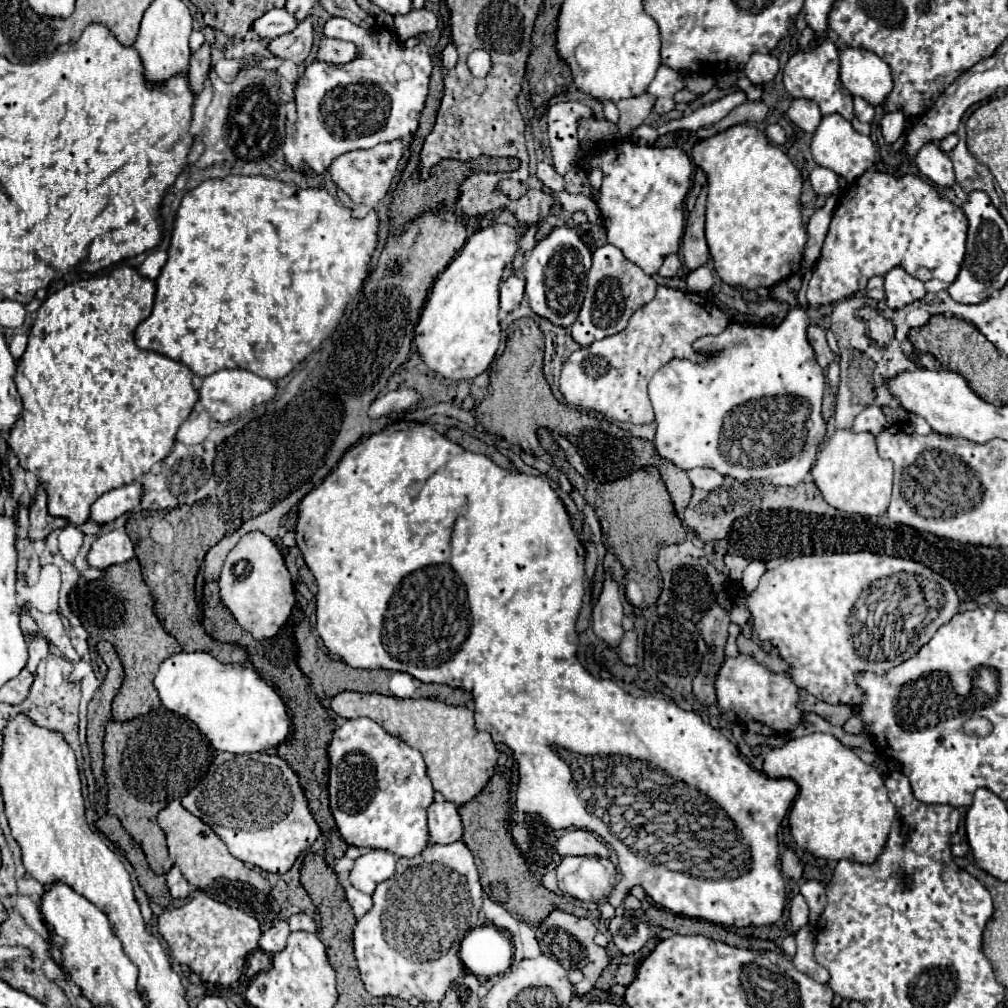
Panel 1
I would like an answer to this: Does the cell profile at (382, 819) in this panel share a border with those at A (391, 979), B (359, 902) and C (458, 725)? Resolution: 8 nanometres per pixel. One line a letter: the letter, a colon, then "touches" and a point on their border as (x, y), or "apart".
A: touches (415, 855)
B: apart
C: touches (403, 742)

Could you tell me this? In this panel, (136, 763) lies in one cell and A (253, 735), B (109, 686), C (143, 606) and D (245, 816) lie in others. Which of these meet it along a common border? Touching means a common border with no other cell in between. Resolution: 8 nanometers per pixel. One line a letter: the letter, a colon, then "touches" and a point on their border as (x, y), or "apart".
A: touches (194, 723)
B: touches (102, 749)
C: touches (135, 717)
D: touches (202, 778)

